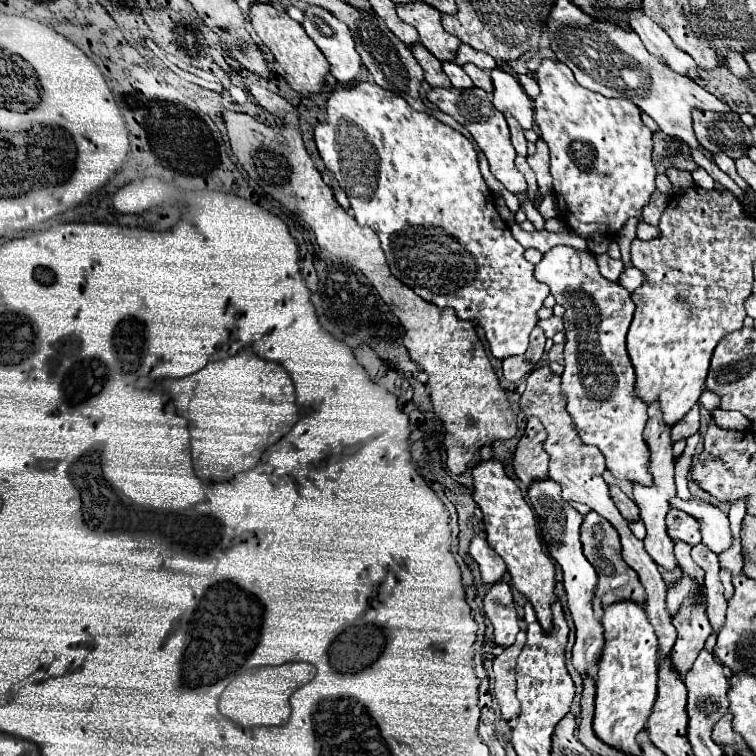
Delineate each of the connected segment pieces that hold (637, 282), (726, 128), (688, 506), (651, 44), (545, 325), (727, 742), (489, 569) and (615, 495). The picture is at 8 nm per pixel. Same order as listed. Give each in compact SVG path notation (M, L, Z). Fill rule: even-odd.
M628 268L628 270L622 272L622 276L620 276L618 282L620 282L628 292L634 292L634 290L638 290L638 288L644 284L644 274L640 274L640 270L636 270L636 268Z
M694 110L694 132L698 142L716 154L716 150L728 154L732 160L744 156L752 146L752 136L746 124L738 116L724 116L716 112Z
M678 496L672 498L672 508L684 510L686 514L692 514L700 522L700 534L702 542L716 554L724 552L730 546L730 524L728 516L714 504L700 500L700 498L690 498L690 500L680 500Z
M632 10L632 12L628 12L628 16L630 16L632 30L642 38L644 46L652 54L656 54L662 62L666 62L672 70L676 70L678 74L688 74L688 70L696 68L696 62L692 60L692 56L682 52L672 42L672 38L668 38L668 34L664 30L660 30L660 26L656 22L652 22L646 14L642 14L640 10Z
M552 316L552 318L548 318L548 320L540 320L538 326L544 330L546 338L552 338L556 332L562 332L562 318Z
M730 712L714 726L712 740L714 740L718 746L732 746L734 750L744 750L744 748L748 748L748 746L740 740L740 736L732 730L732 714L730 714Z
M482 534L472 540L470 554L478 562L482 580L486 584L494 584L494 582L502 580L502 576L506 572L506 564L504 564L504 560L496 554L496 550L488 544L488 540Z
M610 486L610 496L616 504L616 508L620 510L620 514L628 520L628 522L638 522L640 520L640 514L638 514L638 506L616 486Z

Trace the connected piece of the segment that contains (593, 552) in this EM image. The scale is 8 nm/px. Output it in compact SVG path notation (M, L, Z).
M590 512L584 518L584 522L582 522L582 546L584 546L584 556L598 572L596 596L602 600L602 606L608 606L608 604L614 604L620 600L634 600L638 604L644 604L644 600L646 600L644 586L640 582L638 574L622 560L620 536L616 534L616 528L606 518L602 518L596 512Z

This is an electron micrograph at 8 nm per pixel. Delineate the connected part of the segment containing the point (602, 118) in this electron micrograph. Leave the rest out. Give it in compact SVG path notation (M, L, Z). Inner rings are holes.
M542 60L538 72L536 72L536 82L540 86L540 96L534 100L534 116L536 116L536 122L540 126L540 138L548 144L550 148L550 174L554 178L554 198L556 198L556 204L558 204L558 210L560 210L560 216L562 220L566 222L568 228L572 228L578 236L582 238L590 238L592 234L602 234L606 238L614 238L626 224L628 218L636 216L636 218L642 218L642 208L650 202L650 196L652 192L656 190L656 170L654 170L654 164L652 164L652 132L644 126L642 118L640 118L640 110L636 108L634 102L626 100L626 98L606 98L602 94L596 94L588 88L582 88L576 80L574 80L574 74L572 70L562 64L562 62L552 62L552 60Z

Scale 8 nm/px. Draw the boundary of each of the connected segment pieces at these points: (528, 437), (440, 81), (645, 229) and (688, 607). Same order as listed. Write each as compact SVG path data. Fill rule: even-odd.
M528 418L526 432L518 442L512 462L516 476L526 486L548 476L548 454L544 454L542 448L544 440L546 440L544 426L538 422L538 418Z
M414 44L414 46L412 46L412 54L416 56L418 64L422 66L424 78L426 78L426 82L428 82L432 88L450 88L450 86L452 86L452 84L448 82L448 76L446 76L444 70L442 70L442 62L440 62L434 54L430 54L422 44Z
M640 222L640 224L638 224L638 232L636 232L636 238L640 238L640 240L651 240L658 238L660 234L661 232L658 227L650 226L649 224Z
M686 598L682 602L680 612L674 616L674 626L678 630L678 640L672 648L670 660L674 670L684 676L688 674L688 670L692 670L692 662L704 648L706 638L712 634L712 626L706 616L706 606L696 604L694 598Z

